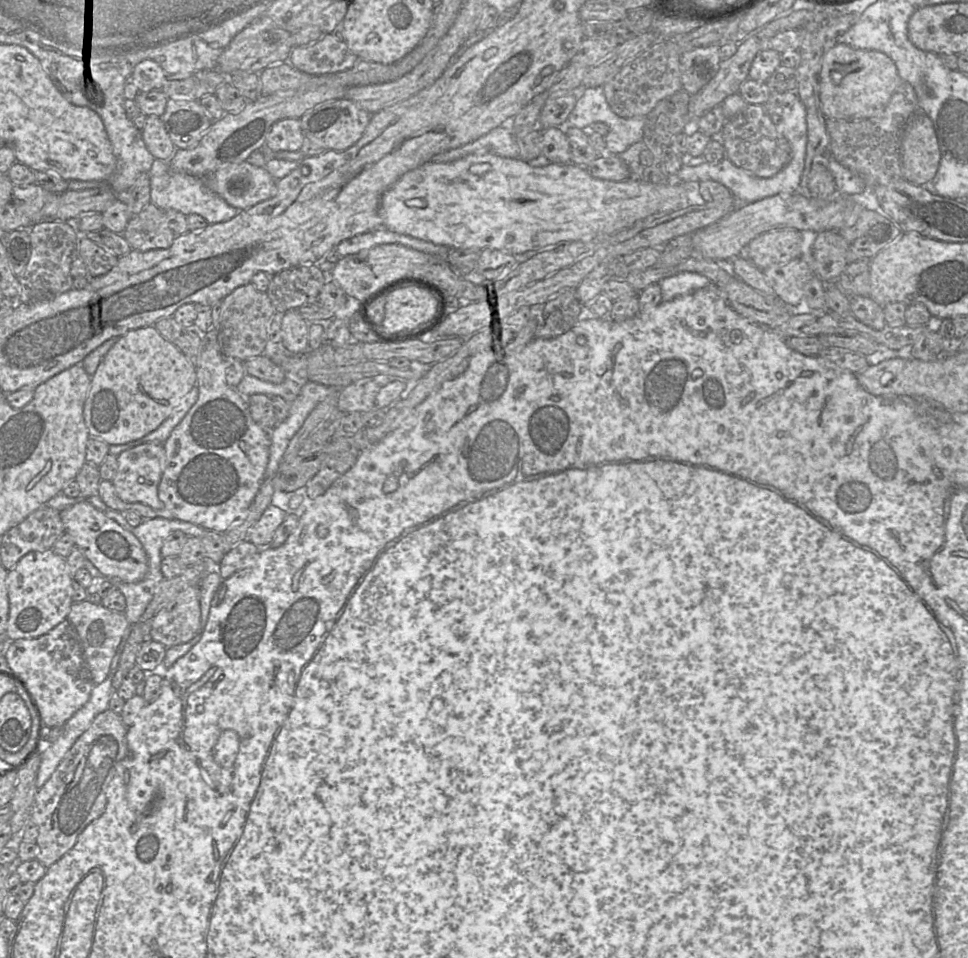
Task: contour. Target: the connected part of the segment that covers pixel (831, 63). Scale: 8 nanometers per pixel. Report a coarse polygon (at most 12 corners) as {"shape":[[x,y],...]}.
{"shape":[[837,43],[822,59],[826,119],[880,114],[901,84],[885,53]]}

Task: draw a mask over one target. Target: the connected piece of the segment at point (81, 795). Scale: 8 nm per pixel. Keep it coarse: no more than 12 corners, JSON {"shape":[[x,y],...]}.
{"shape":[[106,710],[39,787],[30,821],[47,869],[107,806],[128,726]]}

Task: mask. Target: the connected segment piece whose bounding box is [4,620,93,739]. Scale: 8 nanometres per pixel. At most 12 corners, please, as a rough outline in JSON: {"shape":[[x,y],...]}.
{"shape":[[68,620],[9,643],[11,673],[42,727],[67,722],[93,686]]}

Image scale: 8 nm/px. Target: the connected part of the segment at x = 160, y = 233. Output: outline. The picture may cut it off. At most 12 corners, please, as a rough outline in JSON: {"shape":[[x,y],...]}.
{"shape":[[153,204],[121,234],[132,250],[168,248],[176,238]]}

